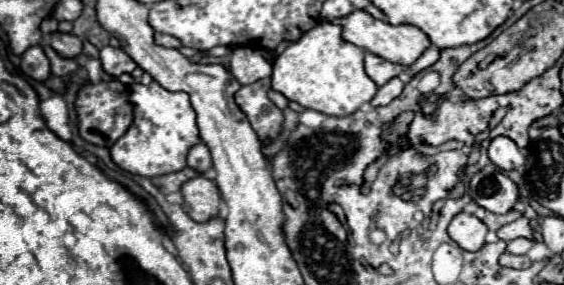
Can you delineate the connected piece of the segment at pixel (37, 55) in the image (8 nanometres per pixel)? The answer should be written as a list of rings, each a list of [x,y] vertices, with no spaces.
[[[41,45],[29,47],[21,57],[21,69],[25,75],[29,75],[35,81],[47,81],[51,77],[49,69],[49,57],[45,57],[45,51]]]

